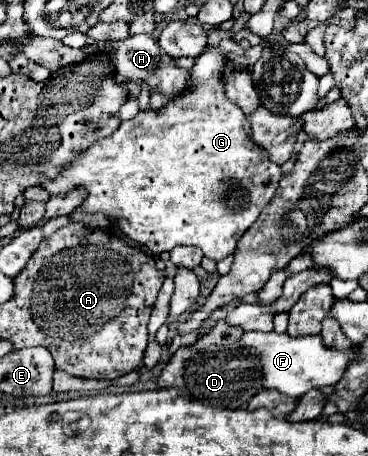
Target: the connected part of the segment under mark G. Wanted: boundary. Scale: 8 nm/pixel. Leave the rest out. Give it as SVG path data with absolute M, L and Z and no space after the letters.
M214 46L212 50L206 50L204 54L200 54L194 62L194 66L190 68L190 80L186 84L186 90L180 92L176 98L172 98L168 104L164 104L160 110L154 110L154 108L146 108L146 110L140 110L132 120L124 120L118 130L110 136L110 138L102 138L98 140L96 144L92 144L88 150L84 150L80 156L76 156L76 160L70 160L56 178L40 178L38 186L44 188L50 196L56 196L56 194L68 194L72 190L86 190L88 196L84 198L84 202L80 204L82 212L84 214L104 214L108 216L110 220L116 222L116 228L126 234L130 240L138 242L138 244L144 244L148 246L148 250L152 254L162 254L162 252L170 252L174 246L178 244L184 244L184 246L196 246L204 252L204 256L212 258L212 260L222 260L226 258L228 254L234 254L236 250L236 242L240 240L240 236L256 222L256 218L260 216L262 208L272 200L276 188L278 188L278 182L282 178L282 170L278 164L274 162L262 162L260 160L260 152L258 152L258 146L248 138L248 118L246 114L226 98L224 94L224 78L222 78L222 68L224 64L228 62L228 56L226 52L220 48L220 46Z

